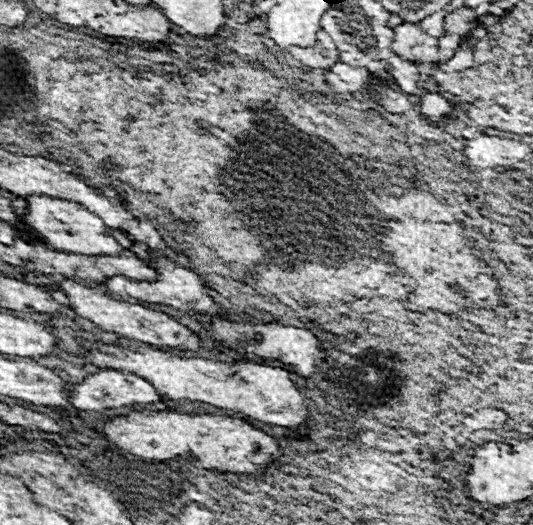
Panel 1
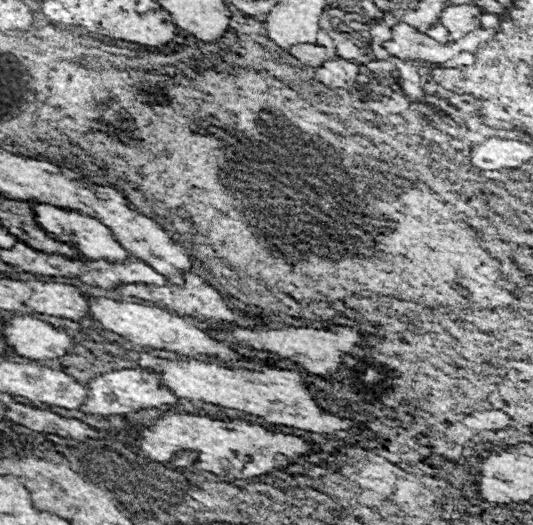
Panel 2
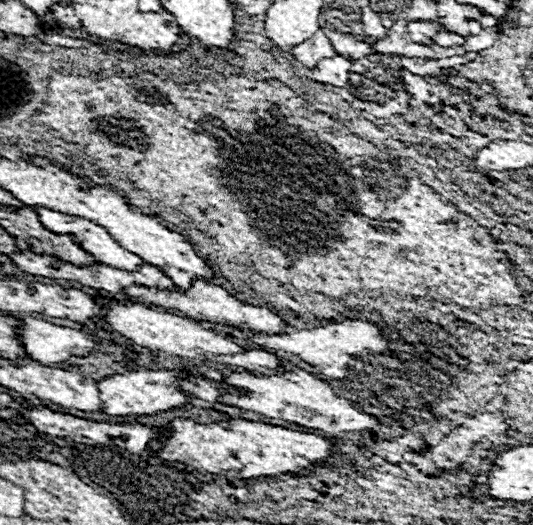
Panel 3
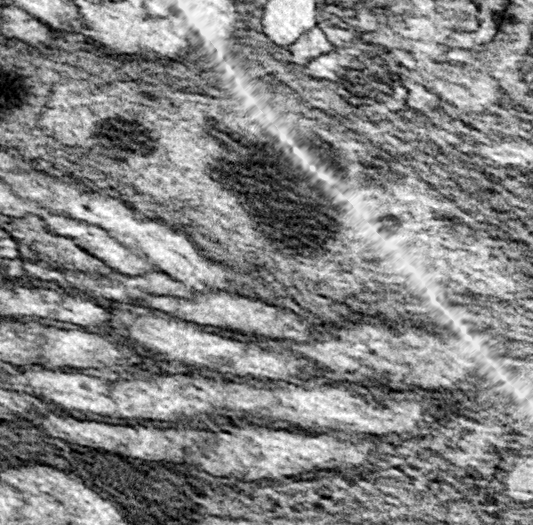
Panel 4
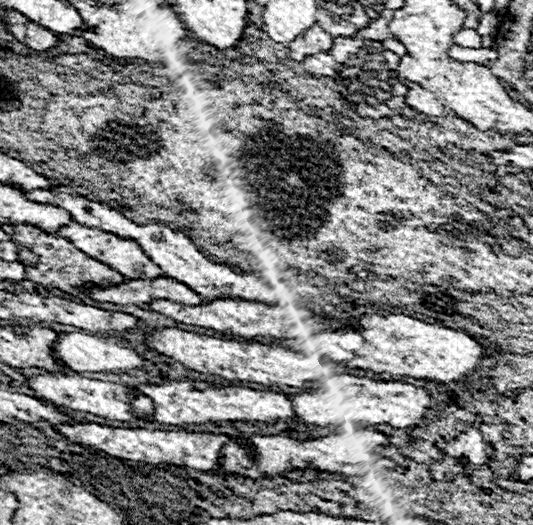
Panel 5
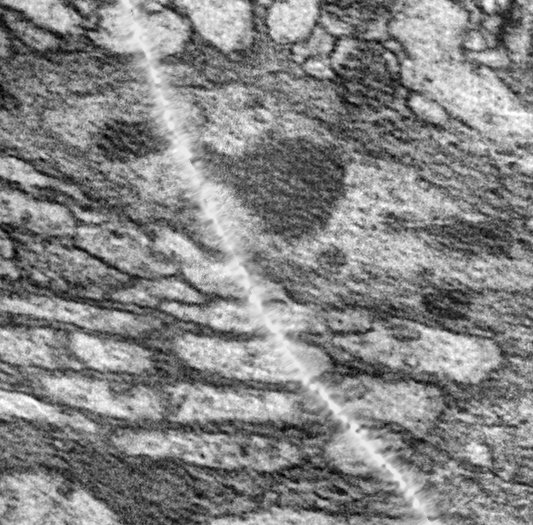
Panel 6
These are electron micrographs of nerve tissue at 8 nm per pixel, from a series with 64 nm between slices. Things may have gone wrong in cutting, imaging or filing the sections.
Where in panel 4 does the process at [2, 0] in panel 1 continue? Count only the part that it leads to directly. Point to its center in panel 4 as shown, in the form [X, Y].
[14, 23]

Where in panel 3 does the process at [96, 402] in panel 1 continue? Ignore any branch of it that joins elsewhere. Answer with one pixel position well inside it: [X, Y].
[138, 392]

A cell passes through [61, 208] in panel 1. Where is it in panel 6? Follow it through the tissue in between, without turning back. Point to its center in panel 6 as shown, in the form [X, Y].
[125, 247]

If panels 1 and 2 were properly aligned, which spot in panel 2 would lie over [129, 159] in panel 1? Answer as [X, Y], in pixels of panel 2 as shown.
[129, 159]

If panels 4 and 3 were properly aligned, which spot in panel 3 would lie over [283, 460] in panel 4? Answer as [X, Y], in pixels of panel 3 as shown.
[280, 456]

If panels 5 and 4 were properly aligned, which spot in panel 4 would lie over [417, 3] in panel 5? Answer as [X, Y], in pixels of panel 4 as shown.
[418, 6]

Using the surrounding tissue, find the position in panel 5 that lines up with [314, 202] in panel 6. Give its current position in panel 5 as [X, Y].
[312, 199]

